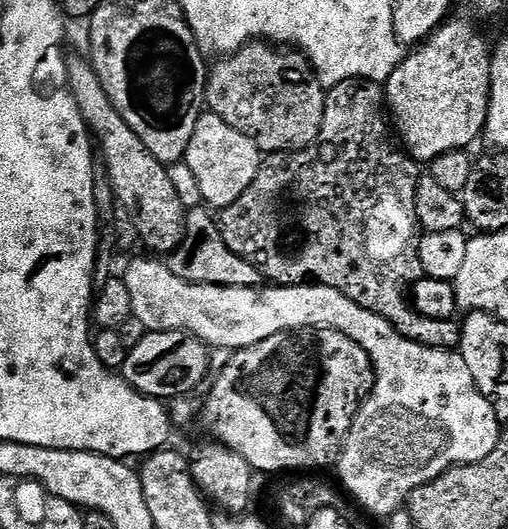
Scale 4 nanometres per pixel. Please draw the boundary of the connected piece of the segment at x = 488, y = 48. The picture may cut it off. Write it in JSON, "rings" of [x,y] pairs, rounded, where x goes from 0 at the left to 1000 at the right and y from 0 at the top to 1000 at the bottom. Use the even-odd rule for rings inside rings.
{"rings":[[[911,34],[900,36],[898,42],[888,40],[874,40],[831,85],[811,93],[817,96],[811,102],[807,96],[795,108],[758,157],[758,200],[774,225],[776,244],[781,253],[785,244],[799,289],[825,310],[844,310],[876,287],[927,280],[927,274],[947,261],[959,236],[959,206],[967,180],[969,81],[959,81],[943,66],[943,57],[931,43],[917,42]]]}

